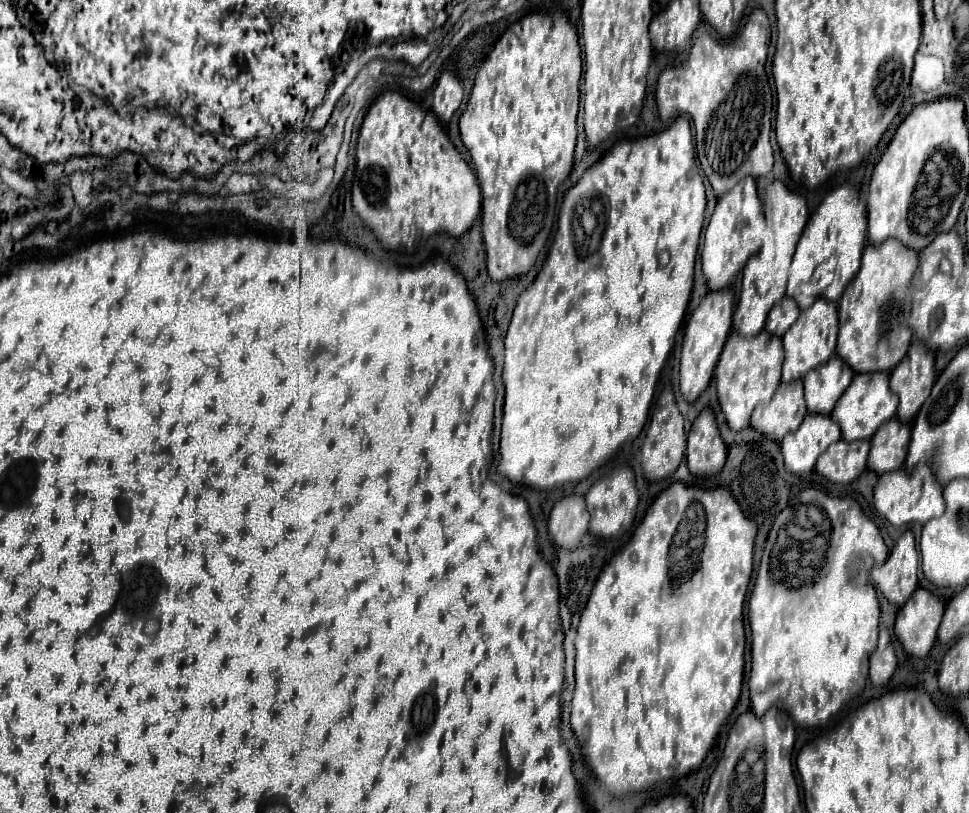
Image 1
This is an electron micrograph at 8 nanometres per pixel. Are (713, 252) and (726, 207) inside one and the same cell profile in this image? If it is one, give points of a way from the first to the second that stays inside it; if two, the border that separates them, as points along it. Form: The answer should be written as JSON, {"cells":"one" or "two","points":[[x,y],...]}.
{"cells":"one","points":[[719,223]]}

